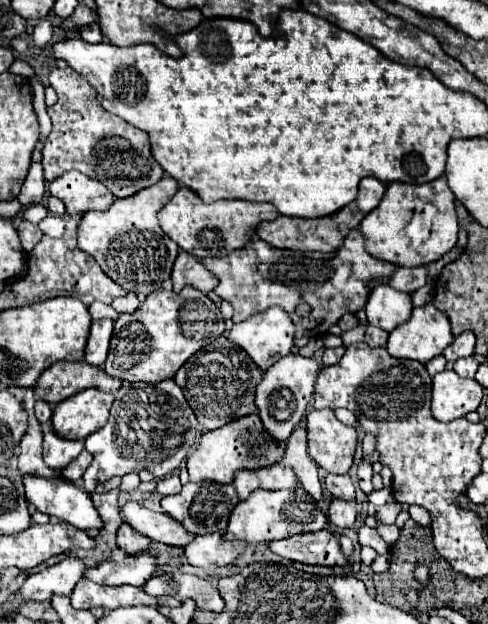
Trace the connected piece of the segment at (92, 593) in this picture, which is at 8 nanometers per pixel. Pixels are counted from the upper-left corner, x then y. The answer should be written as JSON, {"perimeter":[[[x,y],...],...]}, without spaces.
{"perimeter":[[[79,580],[71,592],[73,608],[121,608],[121,606],[153,606],[157,608],[157,598],[143,592],[137,586],[101,586],[89,580]]]}

